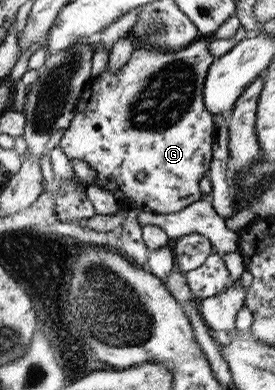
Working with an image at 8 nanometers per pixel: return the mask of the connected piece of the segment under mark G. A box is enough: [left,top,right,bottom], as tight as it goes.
[58,36,214,213]

